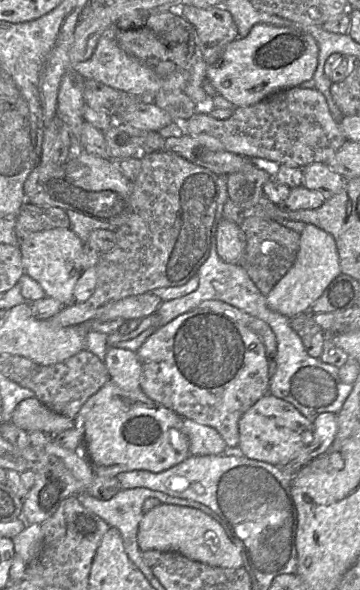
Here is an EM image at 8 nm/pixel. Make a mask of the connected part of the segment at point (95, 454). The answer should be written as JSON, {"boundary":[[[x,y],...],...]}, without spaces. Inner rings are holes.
{"boundary":[[[111,380],[87,399],[73,422],[80,436],[79,454],[89,464],[94,476],[116,477],[135,470],[158,473],[190,456],[189,440],[181,416],[147,397],[141,389],[127,391]]]}

